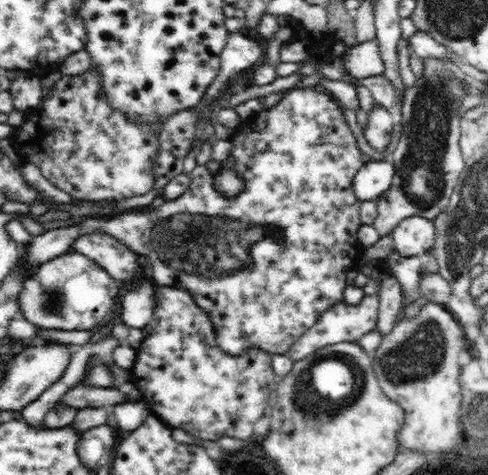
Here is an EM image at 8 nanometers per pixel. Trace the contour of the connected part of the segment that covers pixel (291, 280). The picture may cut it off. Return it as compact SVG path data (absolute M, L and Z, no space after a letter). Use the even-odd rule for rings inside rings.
M306 86L306 88L294 88L283 93L278 102L271 108L263 108L258 111L258 116L248 117L245 120L241 120L239 125L234 131L234 135L230 138L232 143L232 152L230 152L230 158L226 160L224 164L218 164L211 160L206 165L197 165L190 175L190 182L188 190L184 191L184 194L180 198L171 199L170 202L166 201L164 206L160 206L160 210L148 210L148 212L129 212L120 213L120 216L114 216L110 220L102 220L100 216L88 215L78 224L78 226L69 225L66 227L60 227L59 229L49 230L40 235L34 236L32 242L30 242L29 249L26 250L23 262L25 262L25 270L34 270L35 267L42 266L44 262L48 262L52 258L58 258L64 252L67 252L71 248L73 239L75 239L80 233L89 233L94 229L102 229L102 232L110 234L110 236L122 240L123 243L128 244L129 248L132 248L138 255L144 255L148 257L150 264L154 264L154 268L160 268L164 266L164 270L180 270L180 272L186 272L186 274L202 274L202 276L214 276L212 283L186 283L180 284L180 280L176 278L174 284L170 284L170 287L186 290L187 293L195 300L195 302L201 306L203 310L206 310L208 318L211 318L211 323L214 325L214 334L218 339L219 347L223 350L223 353L230 354L231 357L237 357L249 349L250 346L258 346L259 349L270 353L271 355L280 354L287 355L293 348L293 345L298 342L298 338L302 336L310 327L314 326L321 318L326 310L329 310L332 306L344 302L344 291L346 288L346 278L348 278L348 272L356 269L359 260L364 252L364 247L358 241L358 230L363 225L361 223L360 216L360 204L362 201L358 199L356 191L354 191L354 176L364 166L362 162L362 153L358 147L354 132L350 127L350 124L346 121L346 114L342 109L342 104L332 93L327 92L323 86ZM220 168L231 170L235 176L239 176L243 182L243 189L238 191L235 195L226 195L220 193L216 187L214 187L214 176L218 176Z

